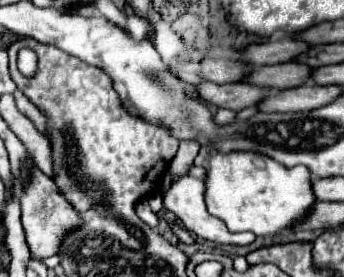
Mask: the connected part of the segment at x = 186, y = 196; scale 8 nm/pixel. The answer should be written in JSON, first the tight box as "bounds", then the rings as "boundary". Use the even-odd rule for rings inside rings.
{"bounds":[170,175,256,245],"boundary":[[[182,175],[174,179],[170,187],[170,211],[182,221],[182,225],[196,237],[214,241],[214,243],[232,243],[248,245],[256,239],[254,233],[230,233],[224,221],[212,217],[204,205],[204,185],[202,179]]]}

